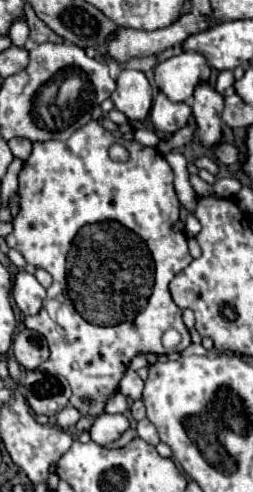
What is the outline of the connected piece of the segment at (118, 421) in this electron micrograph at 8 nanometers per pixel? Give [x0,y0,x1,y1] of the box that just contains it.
[91,414,129,446]

